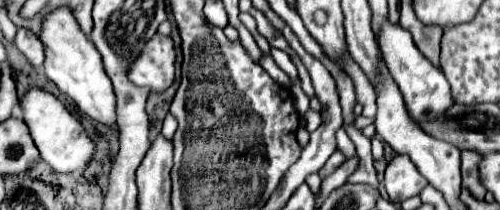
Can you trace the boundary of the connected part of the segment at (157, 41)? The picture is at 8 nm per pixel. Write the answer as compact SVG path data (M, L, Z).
M155 34L141 52L141 58L133 62L133 70L129 70L129 80L133 80L137 86L149 86L155 92L163 92L173 84L173 76L175 76L173 40L169 36Z

